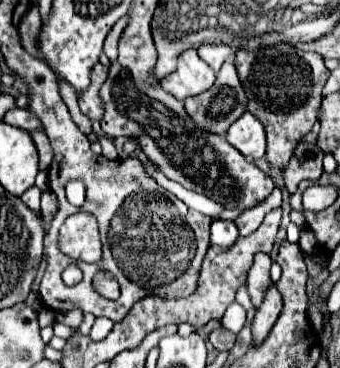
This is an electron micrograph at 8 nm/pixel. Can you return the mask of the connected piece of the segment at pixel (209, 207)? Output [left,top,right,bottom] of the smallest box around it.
[146,165,224,219]

